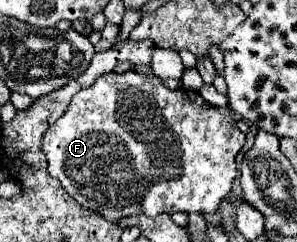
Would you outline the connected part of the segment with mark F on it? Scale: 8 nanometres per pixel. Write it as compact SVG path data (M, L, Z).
M129 71L129 73L123 73L123 75L117 75L117 73L105 73L103 77L99 77L91 87L75 93L71 105L67 107L67 111L63 113L63 117L59 117L59 121L55 121L43 135L41 139L41 147L43 147L43 153L47 155L47 171L51 177L55 177L63 189L79 203L83 205L85 209L91 209L91 211L97 211L101 213L107 221L113 221L117 223L121 217L129 217L129 215L147 215L147 217L155 217L159 213L177 213L177 211L183 211L183 213L193 213L193 211L199 211L199 213L213 213L219 203L229 195L231 191L231 185L233 185L233 179L237 175L237 167L235 167L235 157L237 153L243 149L245 145L245 135L233 125L233 121L237 121L237 115L231 113L229 107L213 107L209 105L207 101L201 99L201 95L197 91L189 91L189 89L177 89L177 91L171 91L167 87L163 87L161 79L155 77L155 75L143 75L143 73L137 73L137 71Z

